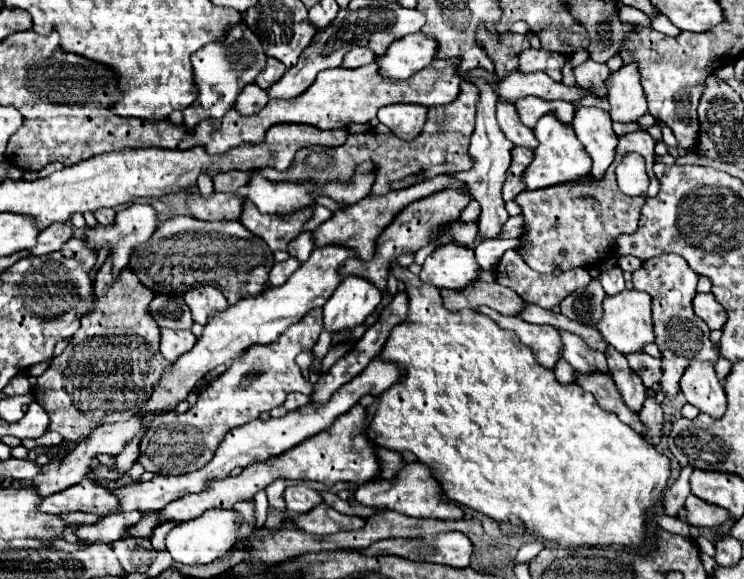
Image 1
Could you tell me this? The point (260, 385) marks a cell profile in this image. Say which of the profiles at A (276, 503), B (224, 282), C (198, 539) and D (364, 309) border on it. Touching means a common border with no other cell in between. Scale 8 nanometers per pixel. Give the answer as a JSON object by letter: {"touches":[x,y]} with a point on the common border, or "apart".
{"A":"apart","B":"apart","C":"apart","D":{"touches":[322,318]}}

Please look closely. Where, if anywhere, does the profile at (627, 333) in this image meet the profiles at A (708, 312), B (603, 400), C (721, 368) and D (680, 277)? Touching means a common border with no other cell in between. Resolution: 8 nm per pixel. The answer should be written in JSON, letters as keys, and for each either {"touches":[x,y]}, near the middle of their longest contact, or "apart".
{"A":"apart","B":"apart","C":"apart","D":{"touches":[650,309]}}

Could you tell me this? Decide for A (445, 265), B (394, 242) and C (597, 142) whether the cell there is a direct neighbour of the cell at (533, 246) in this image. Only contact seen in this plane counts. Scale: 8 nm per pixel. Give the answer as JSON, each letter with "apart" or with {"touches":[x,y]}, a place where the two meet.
{"A":"apart","B":"apart","C":{"touches":[609,165]}}

